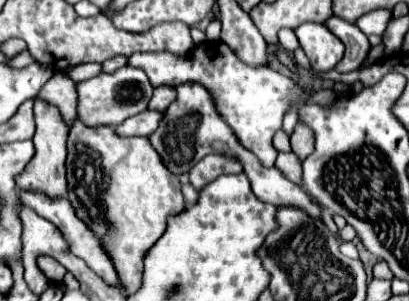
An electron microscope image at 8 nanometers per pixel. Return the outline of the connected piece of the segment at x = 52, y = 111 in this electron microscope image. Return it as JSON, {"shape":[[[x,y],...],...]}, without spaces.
{"shape":[[[42,98],[34,100],[34,116],[36,116],[36,134],[34,134],[36,154],[28,162],[24,172],[20,172],[16,176],[16,186],[20,190],[40,190],[42,194],[48,194],[48,198],[62,198],[62,196],[66,196],[64,160],[66,160],[68,128],[64,124],[62,116],[60,116],[60,110],[54,104],[42,100]]]}

